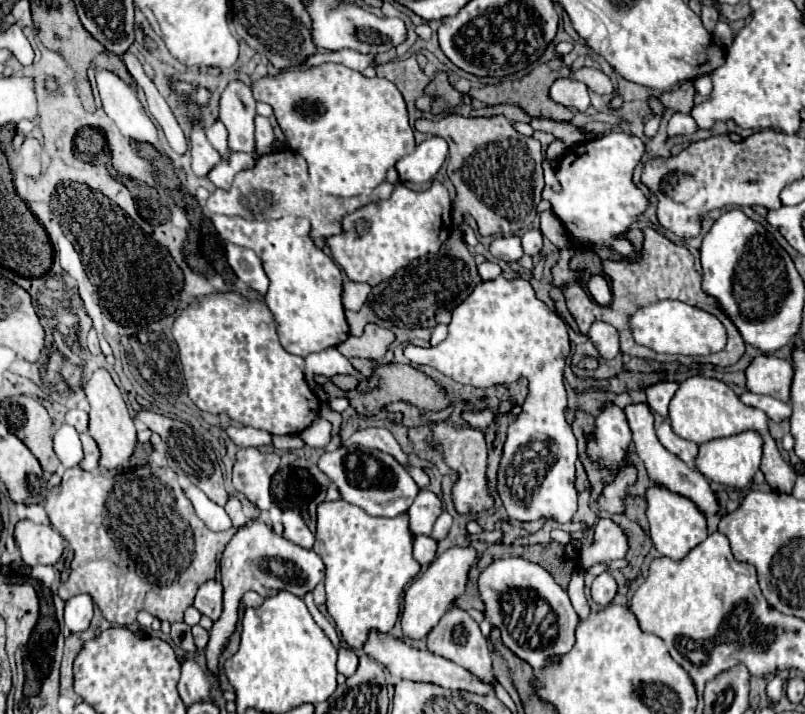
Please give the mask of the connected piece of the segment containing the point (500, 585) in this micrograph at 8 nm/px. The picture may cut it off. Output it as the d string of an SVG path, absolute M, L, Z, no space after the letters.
M504 558L492 562L478 578L480 598L486 604L486 622L502 632L502 642L534 670L542 670L554 658L568 654L574 646L578 614L568 594L552 576L534 562L524 558Z

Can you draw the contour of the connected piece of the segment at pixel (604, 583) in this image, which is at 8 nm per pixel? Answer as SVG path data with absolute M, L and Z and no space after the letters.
M602 572L600 576L596 576L592 586L590 586L590 594L592 594L592 600L596 604L610 606L614 596L616 596L616 580L612 578L612 574Z

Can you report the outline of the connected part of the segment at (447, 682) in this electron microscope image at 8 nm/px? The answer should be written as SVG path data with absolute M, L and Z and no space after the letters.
M370 634L368 642L364 646L364 652L368 656L372 656L376 662L380 662L382 666L386 666L394 678L402 678L402 680L406 678L406 680L414 680L414 682L430 682L430 684L438 684L448 690L466 690L472 694L494 692L496 682L482 682L478 676L474 676L466 668L456 666L454 662L450 662L442 656L436 656L428 650L416 650L412 646L406 646L402 640L396 640L390 634Z

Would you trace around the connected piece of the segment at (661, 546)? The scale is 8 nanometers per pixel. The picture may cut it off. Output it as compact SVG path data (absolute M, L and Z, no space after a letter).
M650 484L644 494L644 500L646 500L646 516L648 516L648 524L650 524L650 538L662 556L680 560L694 546L702 544L708 538L706 516L690 498L680 496L660 484Z

